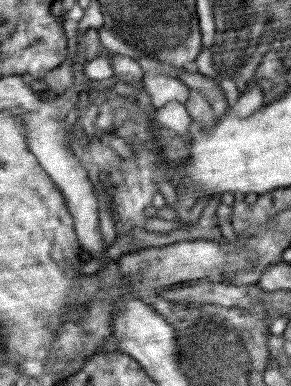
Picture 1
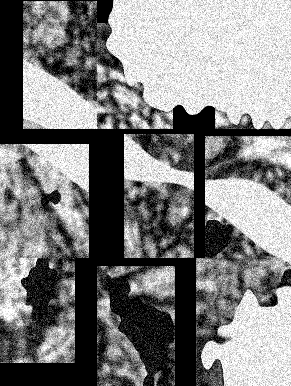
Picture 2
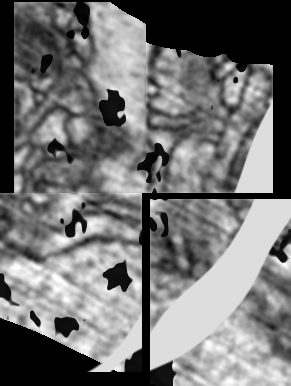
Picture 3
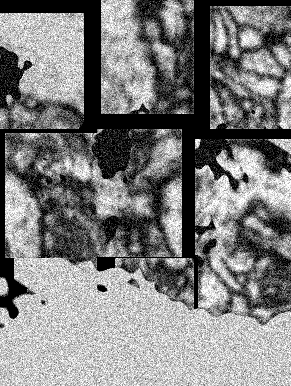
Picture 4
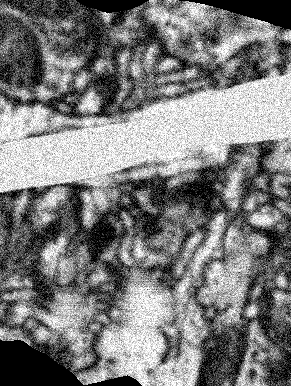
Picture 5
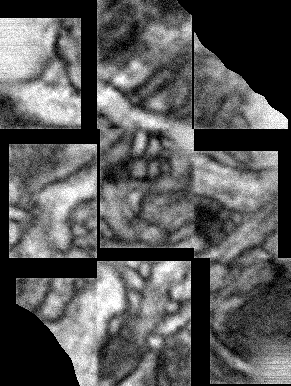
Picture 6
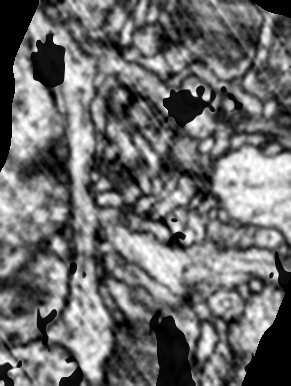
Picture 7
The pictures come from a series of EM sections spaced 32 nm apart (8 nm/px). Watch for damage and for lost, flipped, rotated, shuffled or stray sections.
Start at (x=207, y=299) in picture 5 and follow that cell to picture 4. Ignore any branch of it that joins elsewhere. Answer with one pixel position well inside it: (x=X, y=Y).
(x=212, y=292)

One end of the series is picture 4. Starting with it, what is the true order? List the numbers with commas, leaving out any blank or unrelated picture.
4, 3, 1, 2, 7, 6, 5

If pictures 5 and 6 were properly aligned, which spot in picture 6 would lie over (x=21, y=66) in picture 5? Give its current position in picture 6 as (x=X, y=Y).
(x=112, y=46)

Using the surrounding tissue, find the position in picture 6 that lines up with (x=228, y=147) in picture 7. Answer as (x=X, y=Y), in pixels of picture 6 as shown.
(x=133, y=290)

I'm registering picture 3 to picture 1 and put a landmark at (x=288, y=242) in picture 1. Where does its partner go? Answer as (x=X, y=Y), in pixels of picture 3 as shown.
(x=209, y=72)

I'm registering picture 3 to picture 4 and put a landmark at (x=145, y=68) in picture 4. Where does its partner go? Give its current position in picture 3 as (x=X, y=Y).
(x=91, y=248)

